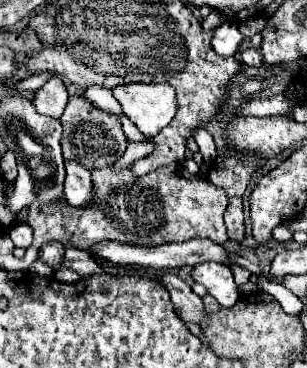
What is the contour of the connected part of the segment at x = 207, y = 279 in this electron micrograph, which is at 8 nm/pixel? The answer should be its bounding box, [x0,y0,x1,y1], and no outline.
[192,263,240,307]

